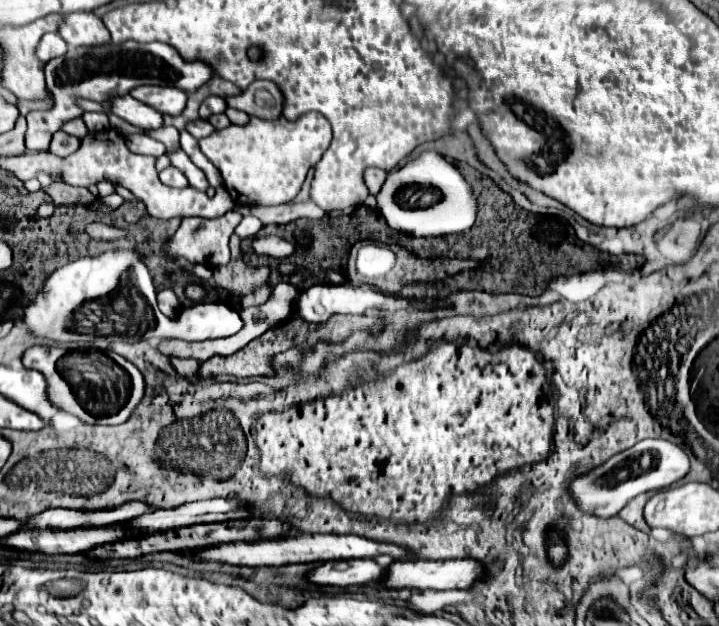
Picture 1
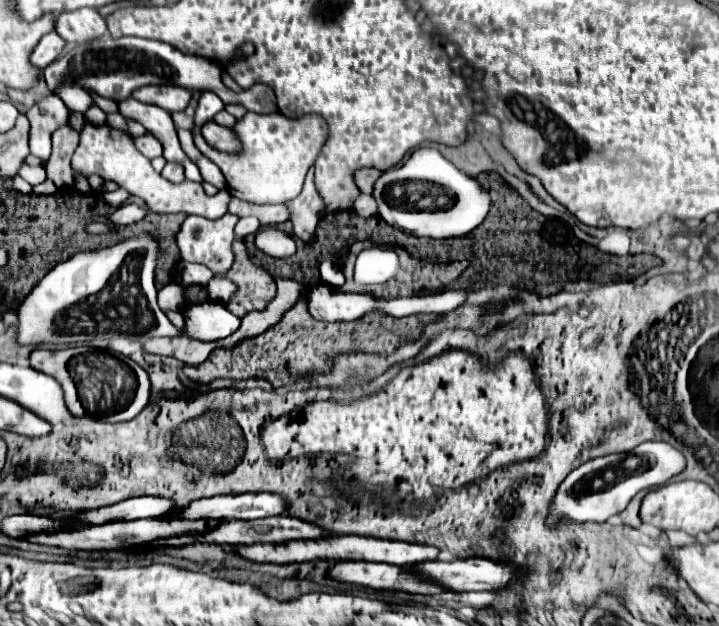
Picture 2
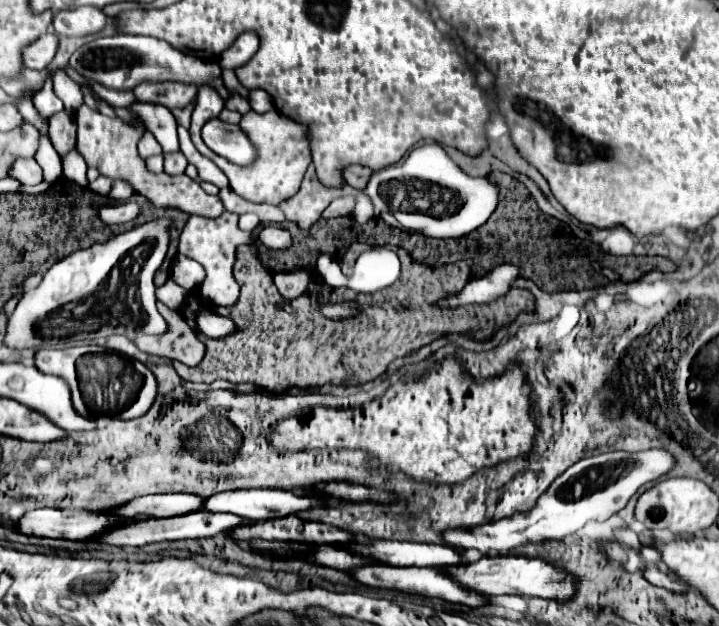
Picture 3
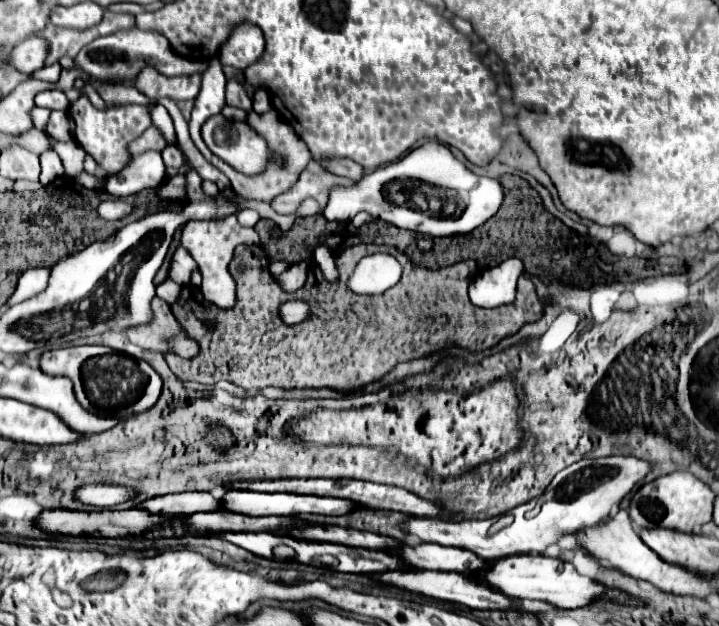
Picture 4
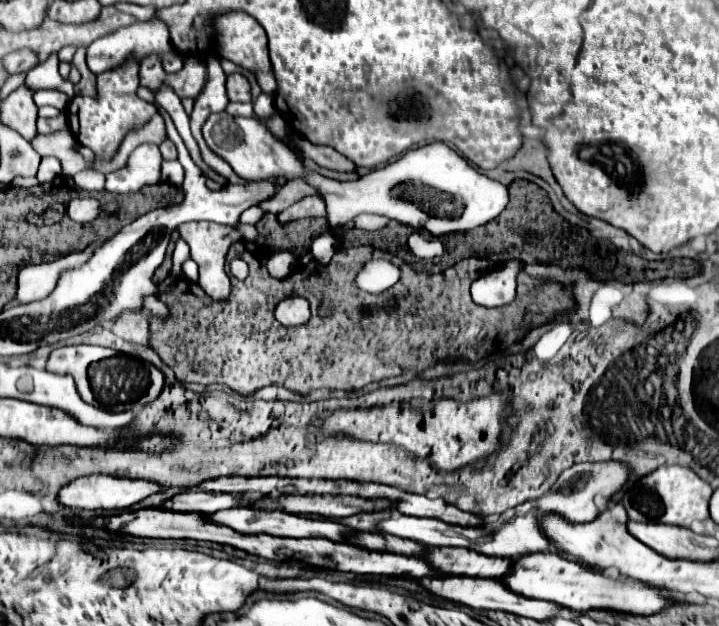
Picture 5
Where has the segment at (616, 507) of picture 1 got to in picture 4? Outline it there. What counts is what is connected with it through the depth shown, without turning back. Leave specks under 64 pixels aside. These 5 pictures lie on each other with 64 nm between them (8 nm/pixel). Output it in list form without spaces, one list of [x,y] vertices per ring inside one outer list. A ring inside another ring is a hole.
[[[604,456],[604,458],[584,458],[570,464],[566,470],[558,472],[546,492],[526,504],[522,504],[522,518],[488,518],[470,522],[440,522],[432,518],[412,518],[404,530],[418,536],[422,542],[436,542],[442,546],[464,548],[480,554],[484,560],[496,560],[514,554],[544,554],[544,550],[558,542],[562,536],[590,528],[594,524],[610,518],[612,510],[632,492],[632,488],[642,482],[652,472],[652,462],[636,456]]]

